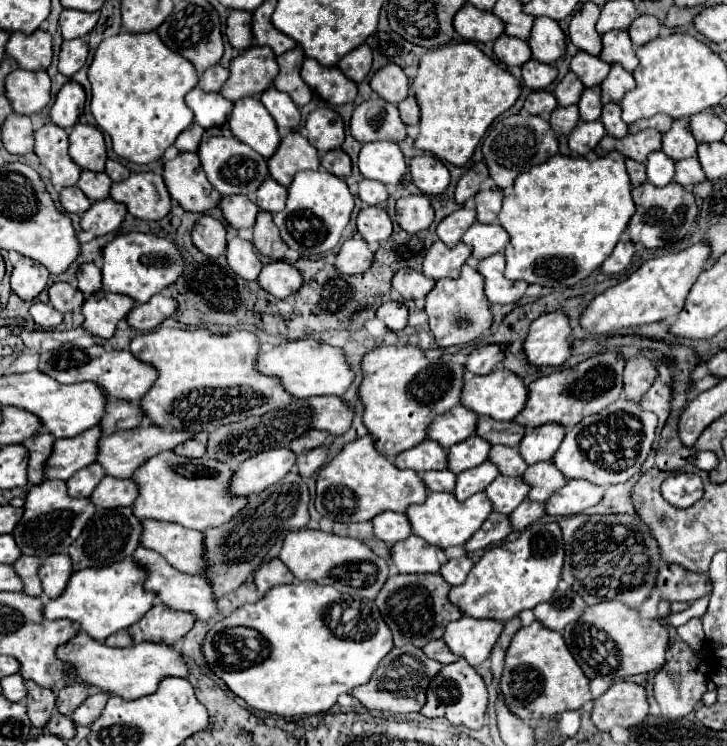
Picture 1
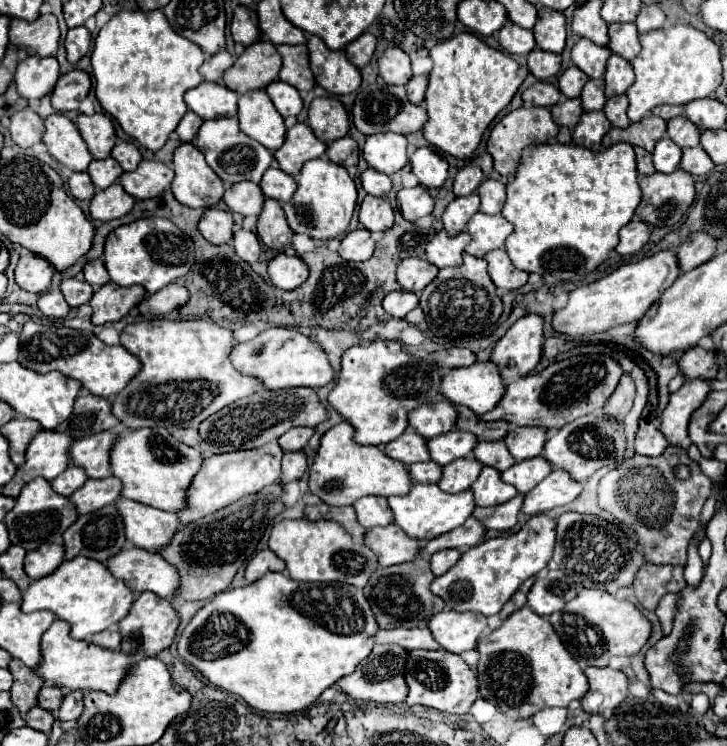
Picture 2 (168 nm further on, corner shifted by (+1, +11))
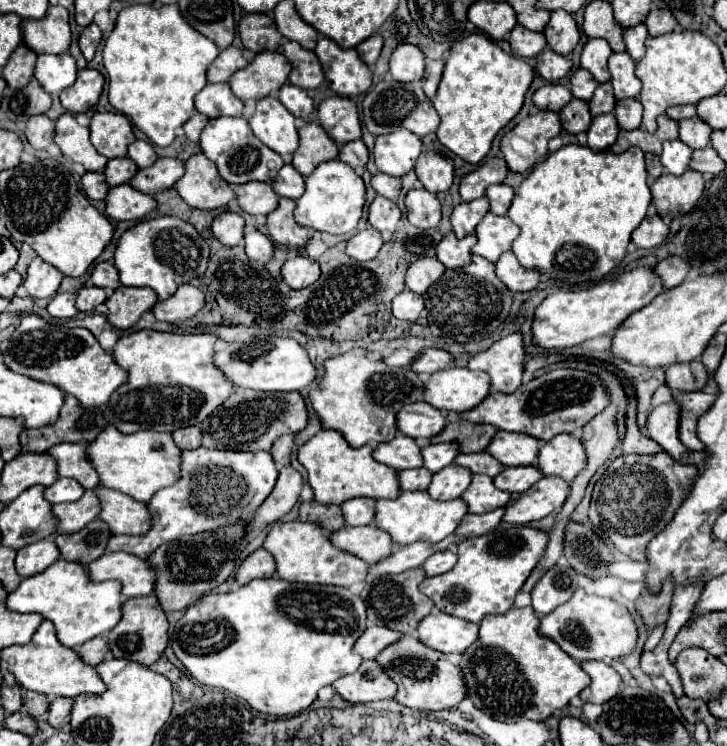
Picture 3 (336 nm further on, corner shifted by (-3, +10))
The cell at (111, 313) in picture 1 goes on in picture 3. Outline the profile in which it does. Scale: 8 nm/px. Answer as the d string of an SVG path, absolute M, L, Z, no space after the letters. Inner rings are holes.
M119 285L111 297L107 297L107 321L117 329L133 327L139 317L157 303L157 293L149 287L123 287Z

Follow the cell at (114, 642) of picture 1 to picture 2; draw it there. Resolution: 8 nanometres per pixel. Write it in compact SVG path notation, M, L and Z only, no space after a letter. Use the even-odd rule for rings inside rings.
M109 628L109 630L99 632L97 636L93 636L91 642L97 644L97 646L101 646L101 648L107 648L107 650L119 650L121 634L119 634L115 628Z

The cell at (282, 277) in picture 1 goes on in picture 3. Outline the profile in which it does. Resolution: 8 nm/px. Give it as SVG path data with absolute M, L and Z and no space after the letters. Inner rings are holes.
M295 257L295 259L289 259L283 269L281 269L281 275L283 275L283 281L291 287L291 289L303 289L303 287L309 287L311 283L315 283L319 279L319 263L307 259L307 257Z

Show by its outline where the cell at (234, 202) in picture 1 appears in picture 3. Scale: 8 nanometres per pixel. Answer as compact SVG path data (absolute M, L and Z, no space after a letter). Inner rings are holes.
M249 181L233 187L239 207L249 215L269 215L277 207L277 195L269 183Z

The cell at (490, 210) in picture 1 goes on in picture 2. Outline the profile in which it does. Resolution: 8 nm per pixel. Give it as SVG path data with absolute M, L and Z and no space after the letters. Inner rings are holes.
M485 180L477 194L481 198L481 212L485 214L501 214L505 204L505 184L499 180Z

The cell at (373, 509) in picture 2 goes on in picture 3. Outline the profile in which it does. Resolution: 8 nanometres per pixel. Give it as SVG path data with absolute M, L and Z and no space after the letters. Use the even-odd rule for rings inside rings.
M369 497L349 499L341 505L347 525L369 525L375 513L375 501Z

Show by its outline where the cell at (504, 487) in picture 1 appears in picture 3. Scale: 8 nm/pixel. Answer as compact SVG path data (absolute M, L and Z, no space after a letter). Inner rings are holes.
M473 475L471 485L461 497L467 501L469 513L487 513L497 507L505 507L511 501L511 493L497 489L493 485L493 477L485 475Z

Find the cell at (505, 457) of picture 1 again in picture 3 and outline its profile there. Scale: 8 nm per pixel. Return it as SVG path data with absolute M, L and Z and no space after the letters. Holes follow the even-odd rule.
M487 451L469 453L469 455L467 455L467 453L461 453L455 463L461 465L461 467L467 467L471 473L485 473L485 475L491 475L491 477L495 477L497 473L501 473L501 471L505 469L505 467L503 467L497 459L493 459L493 455L487 453Z

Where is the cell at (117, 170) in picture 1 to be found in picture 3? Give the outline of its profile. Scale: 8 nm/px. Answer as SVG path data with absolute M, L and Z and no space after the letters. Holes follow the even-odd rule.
M135 141L127 149L127 157L137 163L137 167L149 167L157 161L157 155L153 147L147 141Z

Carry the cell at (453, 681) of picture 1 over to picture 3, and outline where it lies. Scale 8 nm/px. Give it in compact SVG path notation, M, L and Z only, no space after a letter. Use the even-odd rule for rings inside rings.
M415 635L403 637L401 641L383 649L377 655L377 661L381 663L385 673L397 683L399 691L395 699L405 707L437 711L437 709L457 707L463 699L467 699L465 679L461 677L461 671L457 669L457 665L451 663L445 653L439 653L423 645Z

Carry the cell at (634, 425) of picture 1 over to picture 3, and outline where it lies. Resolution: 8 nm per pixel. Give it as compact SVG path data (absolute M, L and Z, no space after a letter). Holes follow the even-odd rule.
M557 435L539 447L539 469L543 475L559 475L565 481L573 481L581 469L585 469L585 445L581 445L581 437L573 435Z

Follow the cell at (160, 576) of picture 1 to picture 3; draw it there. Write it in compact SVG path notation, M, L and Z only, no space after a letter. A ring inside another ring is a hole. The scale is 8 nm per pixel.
M105 553L97 561L87 565L93 581L117 579L121 583L121 593L125 599L151 595L155 589L155 569L147 565L147 559L133 557L129 553Z

